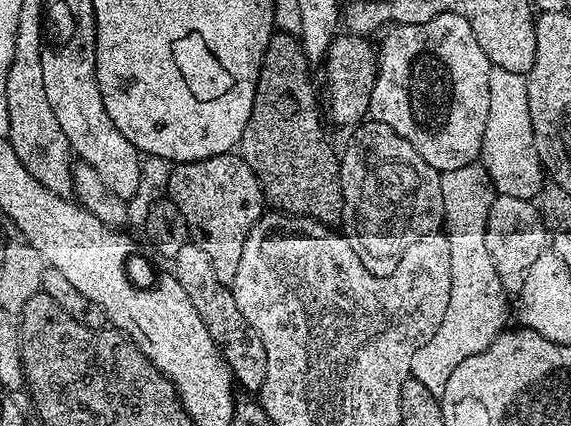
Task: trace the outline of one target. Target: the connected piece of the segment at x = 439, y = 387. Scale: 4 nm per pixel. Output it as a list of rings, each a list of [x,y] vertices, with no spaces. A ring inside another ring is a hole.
[[[480,164],[446,170],[441,173],[440,187],[450,244],[450,304],[438,332],[434,332],[428,343],[414,352],[411,373],[411,377],[426,384],[426,388],[430,388],[430,392],[437,396],[446,388],[450,372],[454,372],[454,368],[458,368],[462,360],[485,350],[502,333],[506,326],[504,321],[510,318],[510,295],[502,288],[502,280],[498,280],[498,272],[494,272],[494,263],[490,261],[490,252],[486,252],[486,216],[490,216],[490,204],[494,197],[493,185],[487,172]]]

